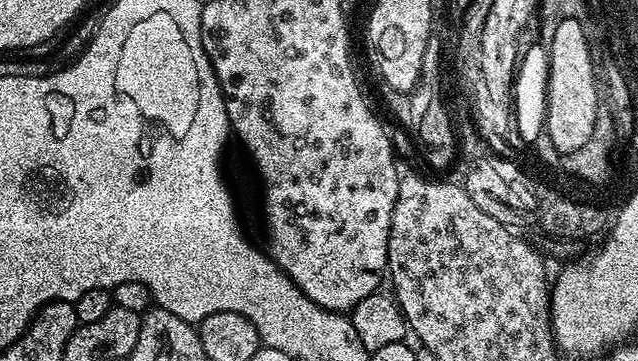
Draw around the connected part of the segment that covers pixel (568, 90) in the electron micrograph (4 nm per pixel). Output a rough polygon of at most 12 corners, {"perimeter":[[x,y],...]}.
{"perimeter":[[572,20],[549,41],[545,131],[560,154],[593,131],[590,45]]}

